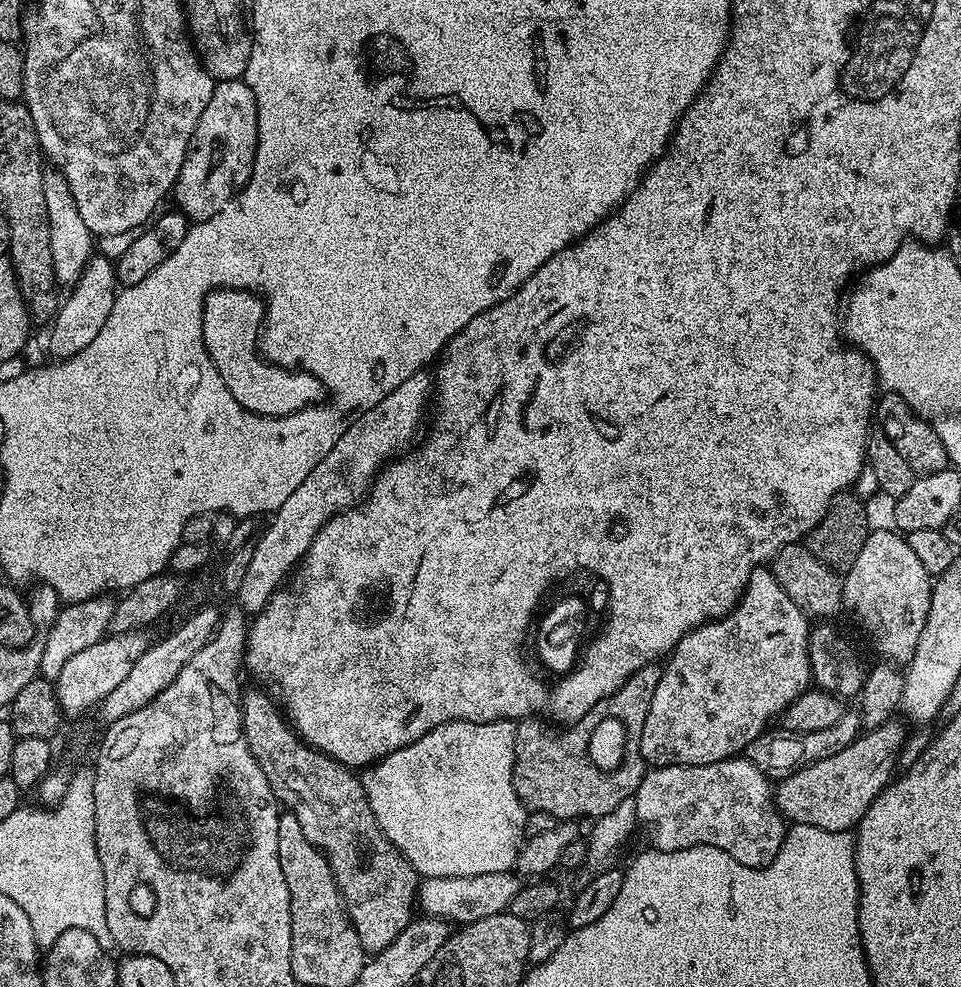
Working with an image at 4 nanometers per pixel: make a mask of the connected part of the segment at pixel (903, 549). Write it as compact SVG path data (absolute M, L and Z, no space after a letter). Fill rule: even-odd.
M869 531L858 561L843 577L843 598L847 611L854 612L867 634L872 638L875 648L883 659L894 664L906 664L913 658L925 629L925 618L928 616L932 601L932 577L911 550L907 539L897 531Z

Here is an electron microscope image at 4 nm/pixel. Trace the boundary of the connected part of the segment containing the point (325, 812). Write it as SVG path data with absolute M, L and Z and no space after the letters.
M246 692L240 696L240 727L250 754L254 754L262 774L266 774L266 782L270 782L270 790L277 801L295 814L302 826L302 834L310 838L315 848L323 851L365 953L381 952L414 919L414 905L418 900L418 874L414 866L382 834L368 805L363 779L353 769L305 744L282 715L277 703L274 700L272 702L266 693Z

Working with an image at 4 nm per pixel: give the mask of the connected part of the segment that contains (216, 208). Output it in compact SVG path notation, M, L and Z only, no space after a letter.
M243 79L221 80L210 94L210 102L206 102L206 110L202 110L202 118L198 118L198 126L194 126L194 134L188 143L188 153L182 162L182 170L176 179L174 197L175 207L195 222L214 218L230 202L234 190L244 187L250 178L256 153L256 131L258 130L258 110L254 102L254 94Z

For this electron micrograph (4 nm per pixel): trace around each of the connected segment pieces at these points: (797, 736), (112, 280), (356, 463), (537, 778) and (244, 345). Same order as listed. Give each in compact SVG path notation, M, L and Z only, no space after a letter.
M845 711L834 726L826 726L826 730L810 730L809 732L785 732L783 730L769 730L754 738L744 747L743 759L749 760L758 770L762 770L769 778L783 778L796 772L799 768L805 768L816 762L822 762L824 758L831 758L838 754L838 750L846 750L861 735L861 715L859 711Z
M94 254L88 265L82 270L78 282L71 285L69 296L63 297L62 303L56 310L56 315L51 321L52 329L48 332L48 348L53 352L57 361L69 360L74 354L86 350L106 318L110 318L110 309L114 307L118 285L116 283L116 266L111 259L100 254Z
M421 370L406 378L406 382L402 382L398 390L390 390L378 406L370 406L370 410L355 417L346 434L334 442L334 450L330 450L330 454L310 470L306 482L302 482L302 486L271 513L269 520L272 521L265 528L263 525L258 539L252 544L250 566L238 593L245 613L255 614L267 606L269 598L289 579L290 573L310 550L318 530L322 530L330 517L364 499L377 472L397 454L403 453L407 449L404 447L415 438L424 420L428 399L433 396L434 380L427 371Z
M659 663L642 666L642 670L635 672L613 696L607 696L600 703L600 712L620 712L621 719L630 727L630 740L626 744L626 755L629 758L623 760L616 769L596 766L588 757L580 756L580 752L576 752L576 748L580 748L576 740L572 740L568 756L560 756L560 760L556 760L555 727L540 718L525 718L517 723L514 738L516 765L512 771L512 781L525 809L545 812L560 822L572 822L577 819L575 816L597 818L609 814L620 802L635 797L646 771L640 743L636 741L636 728L646 726L650 698L654 698L661 671Z
M216 288L204 299L200 333L208 356L235 403L260 416L289 416L317 403L326 389L308 372L280 368L264 359L258 345L262 340L265 307L263 299L249 289Z

